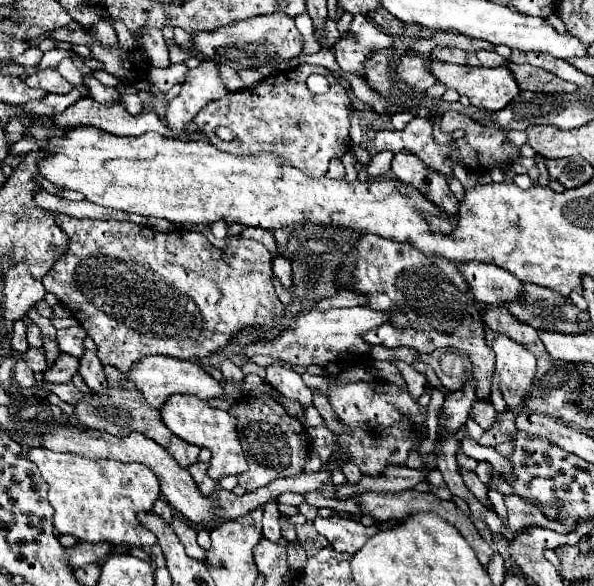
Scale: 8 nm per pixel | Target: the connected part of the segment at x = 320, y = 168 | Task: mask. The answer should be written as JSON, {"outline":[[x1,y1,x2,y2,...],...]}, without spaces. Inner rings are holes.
{"outline":[[301,64,297,68,267,76,251,90,245,88,229,92,219,100,209,102,195,116,195,124,207,136,207,140,223,152,231,154,271,152,279,158,287,158,295,168,303,170,305,174,323,176,327,174,327,164,331,158,341,158,345,152,351,150,349,118,347,118,349,104,351,100,345,88,327,68],[315,72,327,76,331,84,331,88,325,94,313,94,305,84,305,80],[249,110,253,112,253,116,263,116,263,112,267,112,267,118,249,118],[217,126,231,128,237,134,237,138,231,142,219,140,215,136]]}

